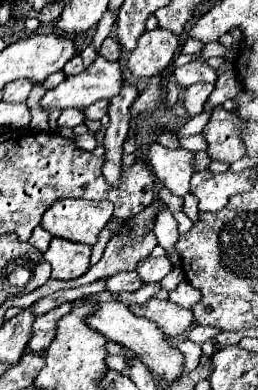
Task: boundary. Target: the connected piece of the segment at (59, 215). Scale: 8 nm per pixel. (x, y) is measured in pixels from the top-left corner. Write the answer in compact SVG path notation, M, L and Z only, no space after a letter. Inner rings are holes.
M61 199L53 203L41 221L41 227L53 237L95 245L101 229L113 217L111 201Z

